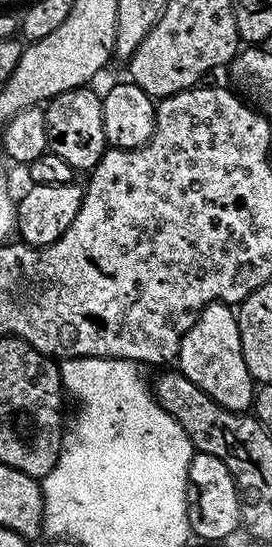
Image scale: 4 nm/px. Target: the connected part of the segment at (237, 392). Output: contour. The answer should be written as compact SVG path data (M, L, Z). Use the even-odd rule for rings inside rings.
M209 304L197 313L190 331L182 340L182 349L178 352L178 360L182 364L181 375L188 377L201 392L205 392L226 411L249 413L250 407L253 409L256 404L256 388L254 392L254 380L246 365L249 364L248 358L242 352L238 317L233 307L230 309L226 304Z

